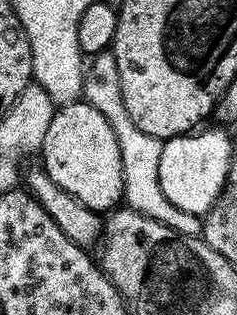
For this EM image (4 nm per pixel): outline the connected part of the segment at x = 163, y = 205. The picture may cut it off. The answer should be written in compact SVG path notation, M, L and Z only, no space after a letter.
M113 52L95 53L89 58L82 79L82 97L92 107L96 107L96 111L100 111L100 115L112 123L112 131L116 131L116 139L120 143L120 163L124 171L122 195L125 204L137 213L164 223L164 227L172 227L172 231L180 235L202 237L203 218L177 209L164 195L164 191L160 191L160 155L164 143L158 137L144 135L144 131L132 123L124 107L124 95L120 95L120 71L116 71Z

